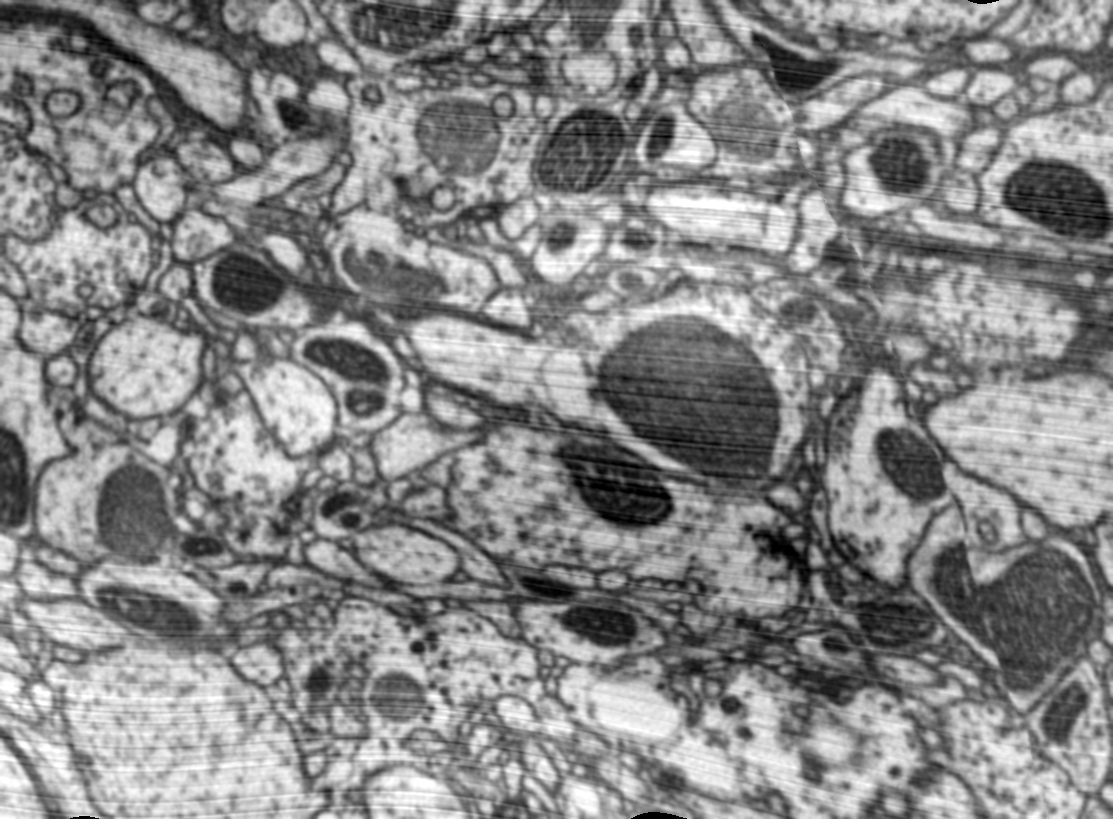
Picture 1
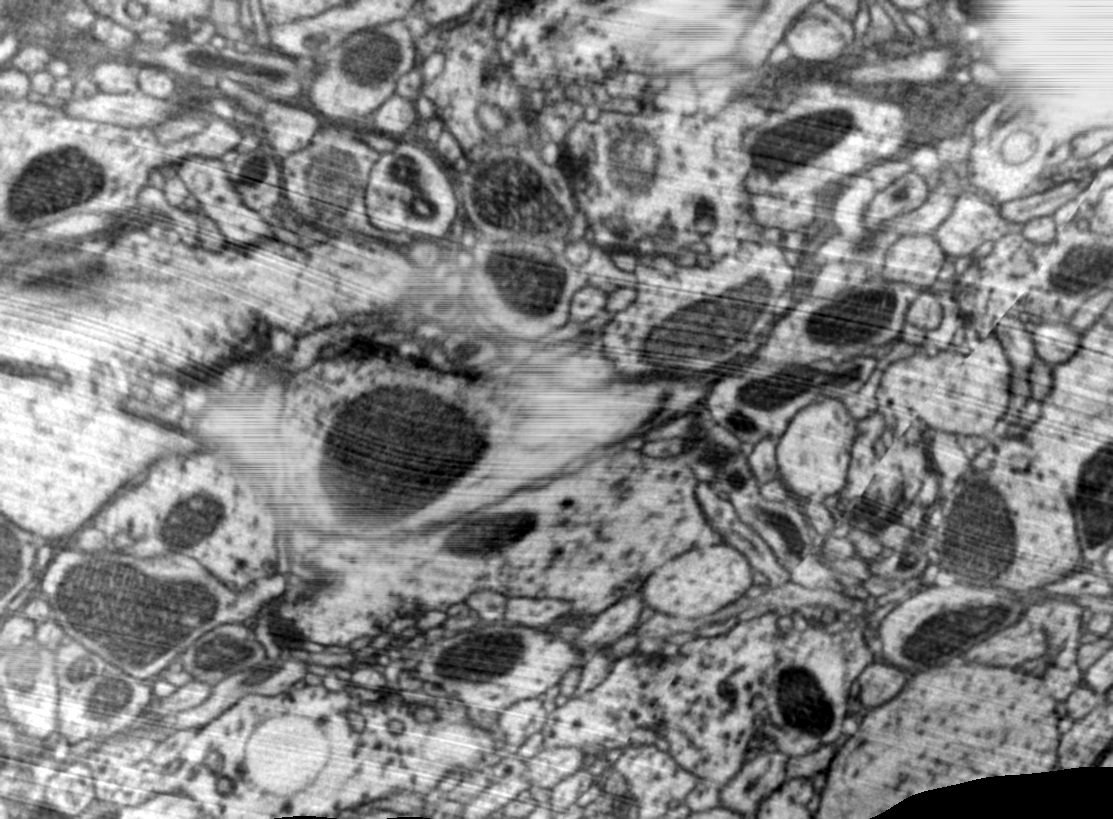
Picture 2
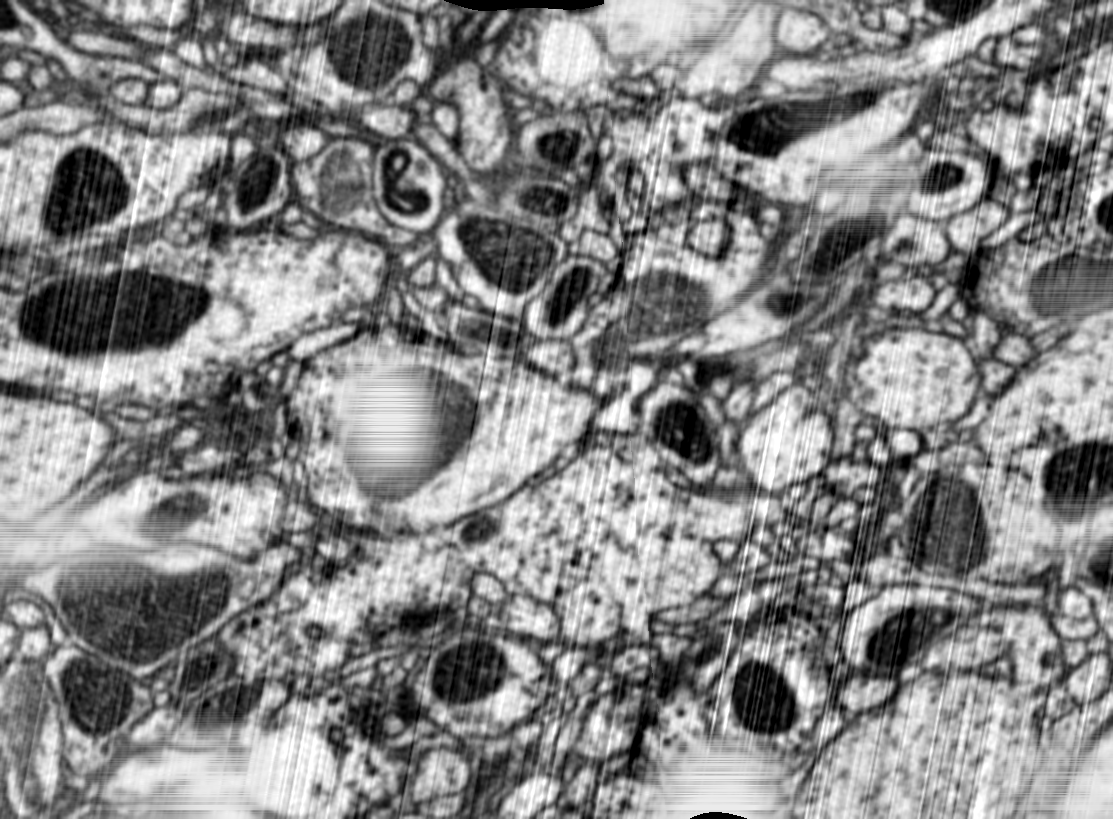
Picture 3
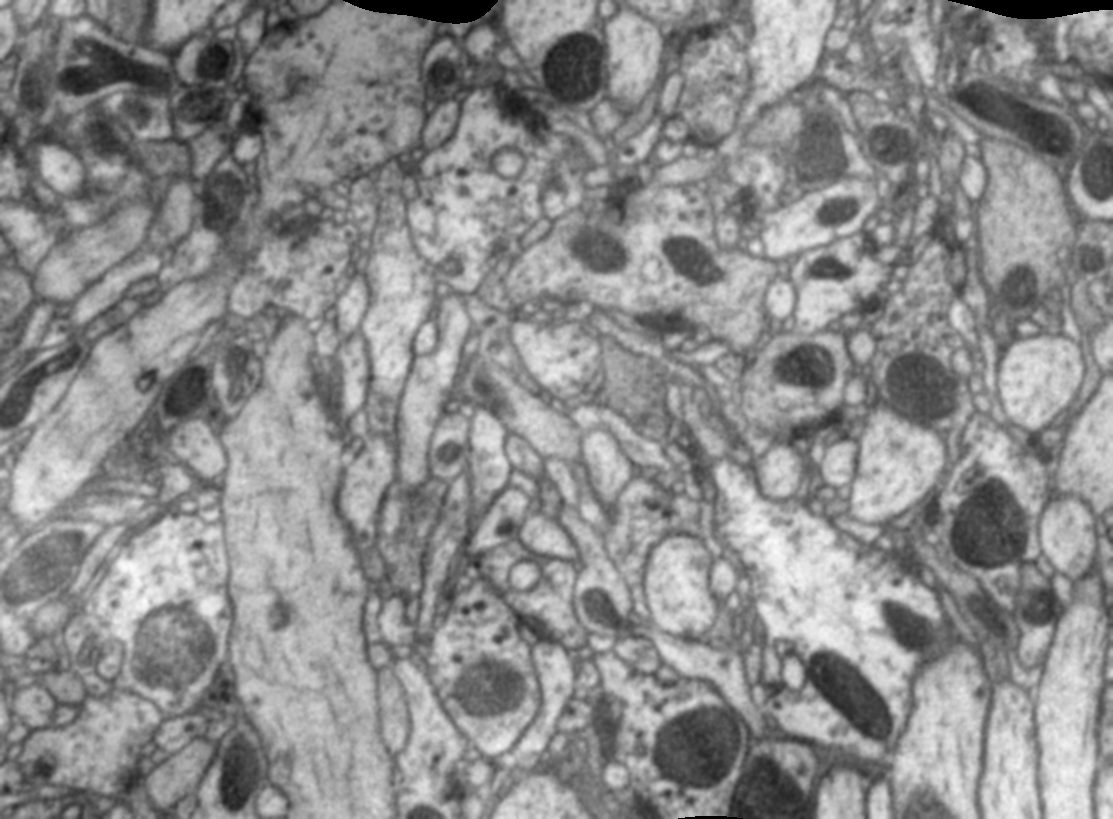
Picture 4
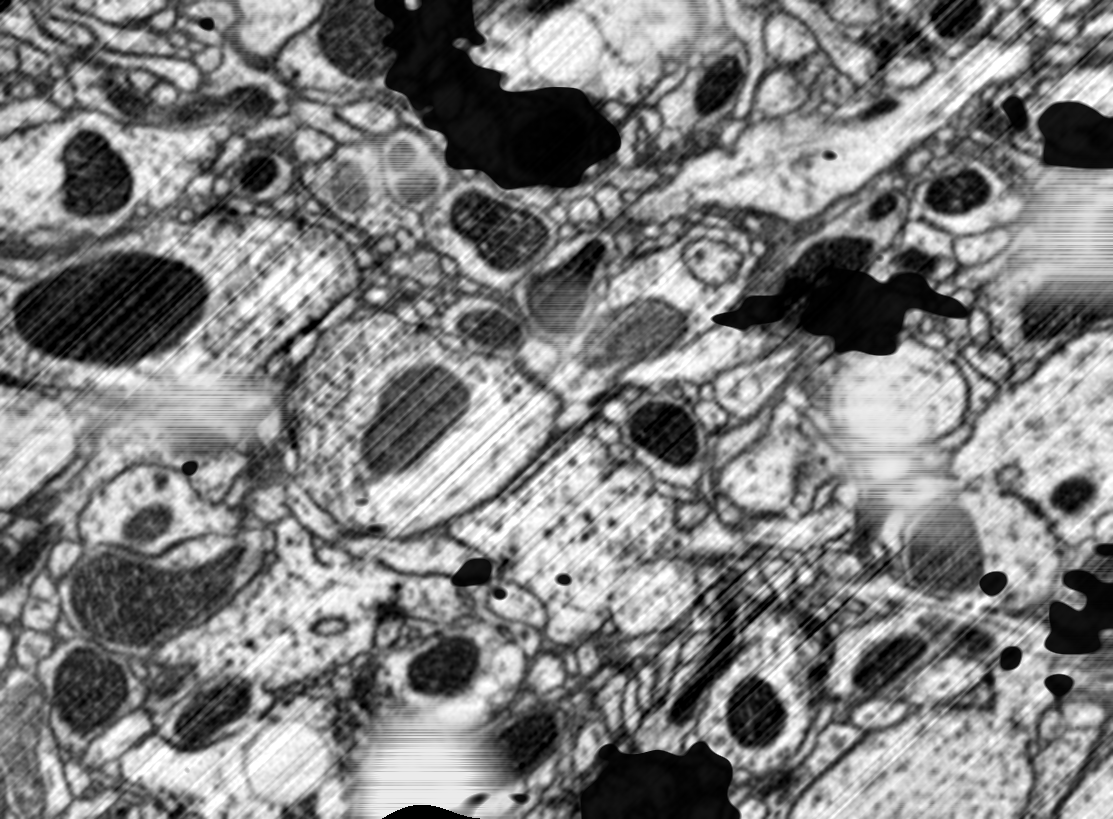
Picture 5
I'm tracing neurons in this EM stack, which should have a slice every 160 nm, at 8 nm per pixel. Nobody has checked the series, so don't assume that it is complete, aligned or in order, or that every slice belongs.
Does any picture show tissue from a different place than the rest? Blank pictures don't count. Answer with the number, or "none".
4

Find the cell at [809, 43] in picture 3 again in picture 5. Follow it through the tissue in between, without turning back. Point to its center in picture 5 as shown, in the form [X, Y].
[786, 41]

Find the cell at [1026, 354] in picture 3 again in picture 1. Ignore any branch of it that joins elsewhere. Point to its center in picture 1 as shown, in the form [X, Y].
[43, 331]

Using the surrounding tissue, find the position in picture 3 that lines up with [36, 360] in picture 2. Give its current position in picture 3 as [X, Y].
[54, 375]

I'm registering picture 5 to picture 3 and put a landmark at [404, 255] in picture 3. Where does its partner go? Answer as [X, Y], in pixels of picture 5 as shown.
[403, 241]

